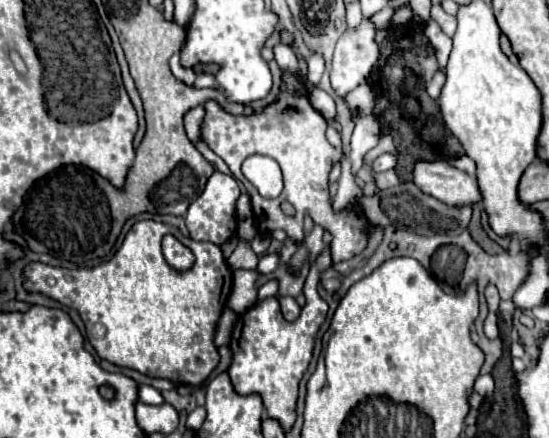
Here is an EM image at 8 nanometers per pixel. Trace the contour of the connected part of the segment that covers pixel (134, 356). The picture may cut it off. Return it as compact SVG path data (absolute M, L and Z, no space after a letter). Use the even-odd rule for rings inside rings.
M140 220L130 228L120 250L112 256L112 260L94 268L66 270L42 262L32 262L24 268L24 288L30 292L42 292L64 306L76 308L86 324L88 340L102 360L108 360L116 366L138 370L140 374L152 378L166 378L174 386L198 386L212 374L212 370L220 362L218 348L214 346L214 334L224 302L228 300L232 290L232 270L226 264L222 250L218 246L214 246L212 242L194 242L192 238L190 250L194 252L196 264L188 270L174 270L162 256L162 234L180 234L180 230L164 222ZM94 324L104 324L104 338L98 340L92 336Z

